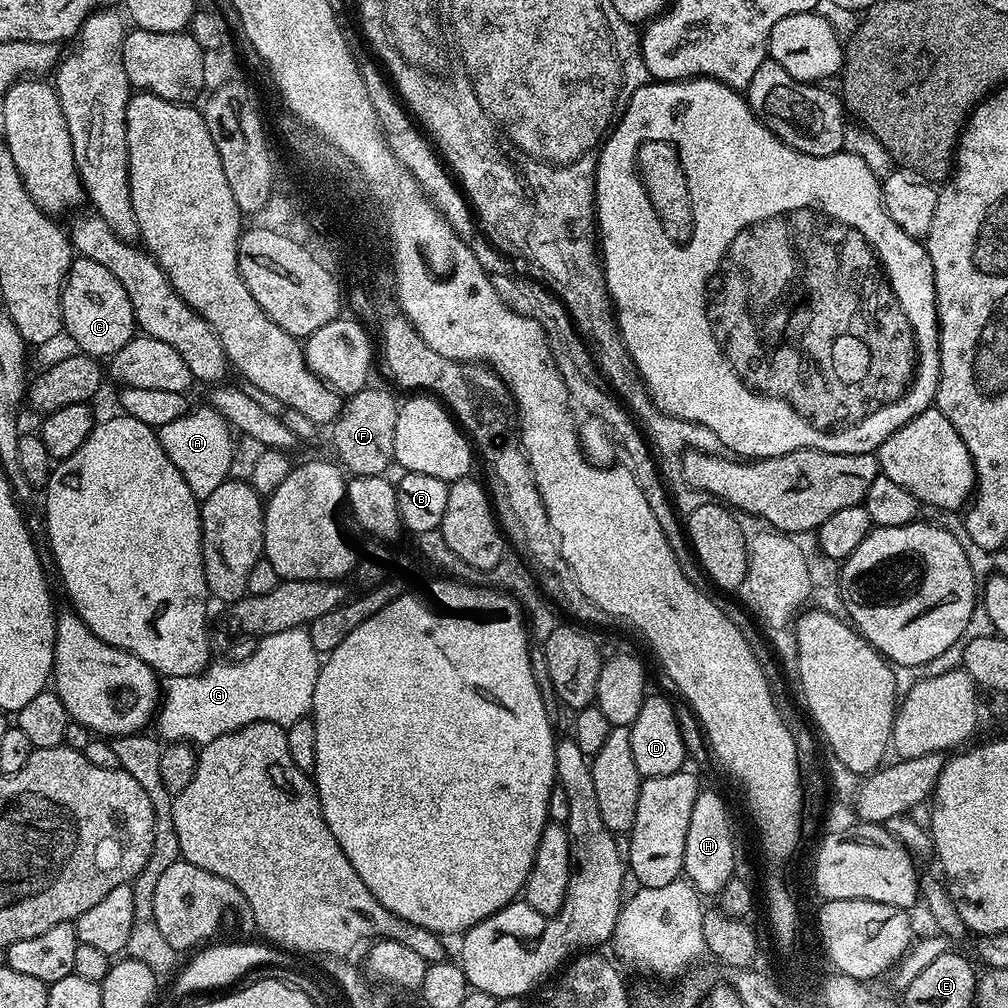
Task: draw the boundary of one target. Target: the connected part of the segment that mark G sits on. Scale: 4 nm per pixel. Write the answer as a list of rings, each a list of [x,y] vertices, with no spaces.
[[[307,627],[291,628],[290,630],[282,630],[282,634],[270,634],[263,637],[257,643],[254,654],[250,654],[250,658],[246,658],[242,662],[232,664],[231,666],[224,666],[228,668],[214,668],[214,666],[205,667],[200,670],[194,676],[170,676],[163,681],[162,695],[158,705],[158,711],[154,717],[155,727],[160,727],[159,735],[163,737],[165,741],[185,741],[193,746],[203,746],[214,742],[214,738],[222,738],[222,734],[230,734],[236,732],[239,728],[244,728],[248,724],[254,722],[274,722],[281,726],[287,726],[305,719],[312,711],[312,699],[314,698],[314,686],[318,682],[318,674],[320,673],[320,665],[322,663],[321,653],[314,650],[314,642],[310,642],[310,634]]]

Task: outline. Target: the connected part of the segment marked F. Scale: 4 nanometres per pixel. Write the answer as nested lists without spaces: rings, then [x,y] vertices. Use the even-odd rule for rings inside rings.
[[[369,386],[343,401],[339,416],[331,425],[332,440],[336,443],[339,463],[352,476],[384,476],[388,467],[393,467],[394,426],[396,425],[395,400],[384,388]]]

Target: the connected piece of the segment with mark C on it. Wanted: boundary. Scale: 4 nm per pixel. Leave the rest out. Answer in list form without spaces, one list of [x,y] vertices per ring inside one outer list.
[[[85,256],[73,259],[68,277],[64,280],[60,305],[64,332],[72,335],[72,340],[80,347],[77,349],[81,353],[110,358],[137,335],[134,310],[126,290],[122,290],[122,282],[118,282],[118,278],[114,278],[106,266],[98,266],[98,262]]]

